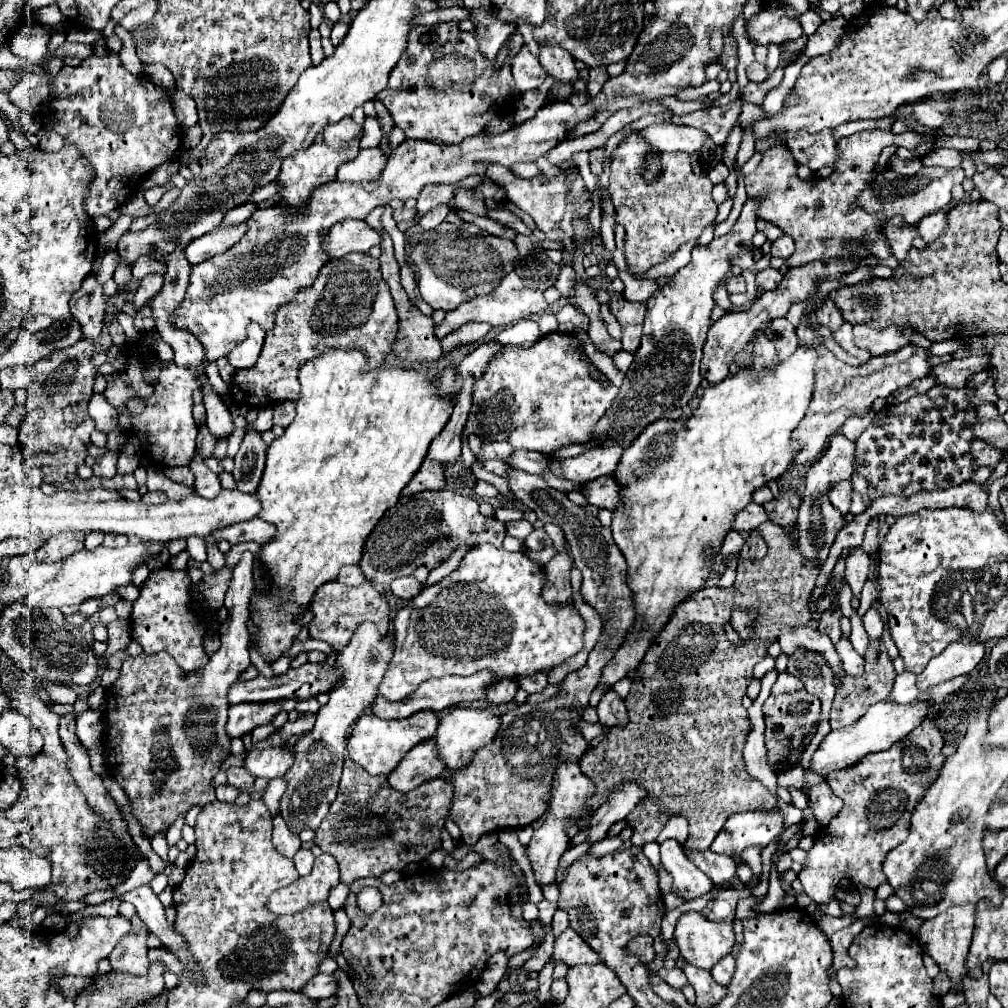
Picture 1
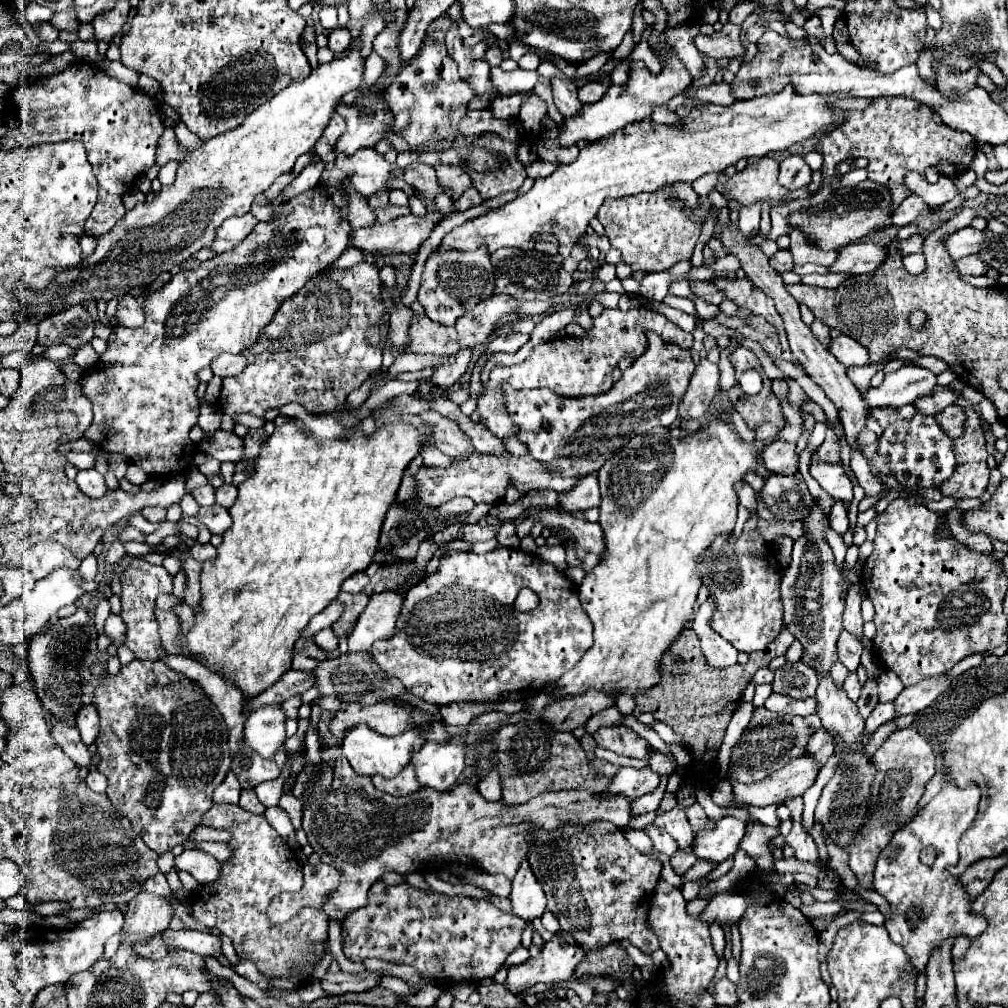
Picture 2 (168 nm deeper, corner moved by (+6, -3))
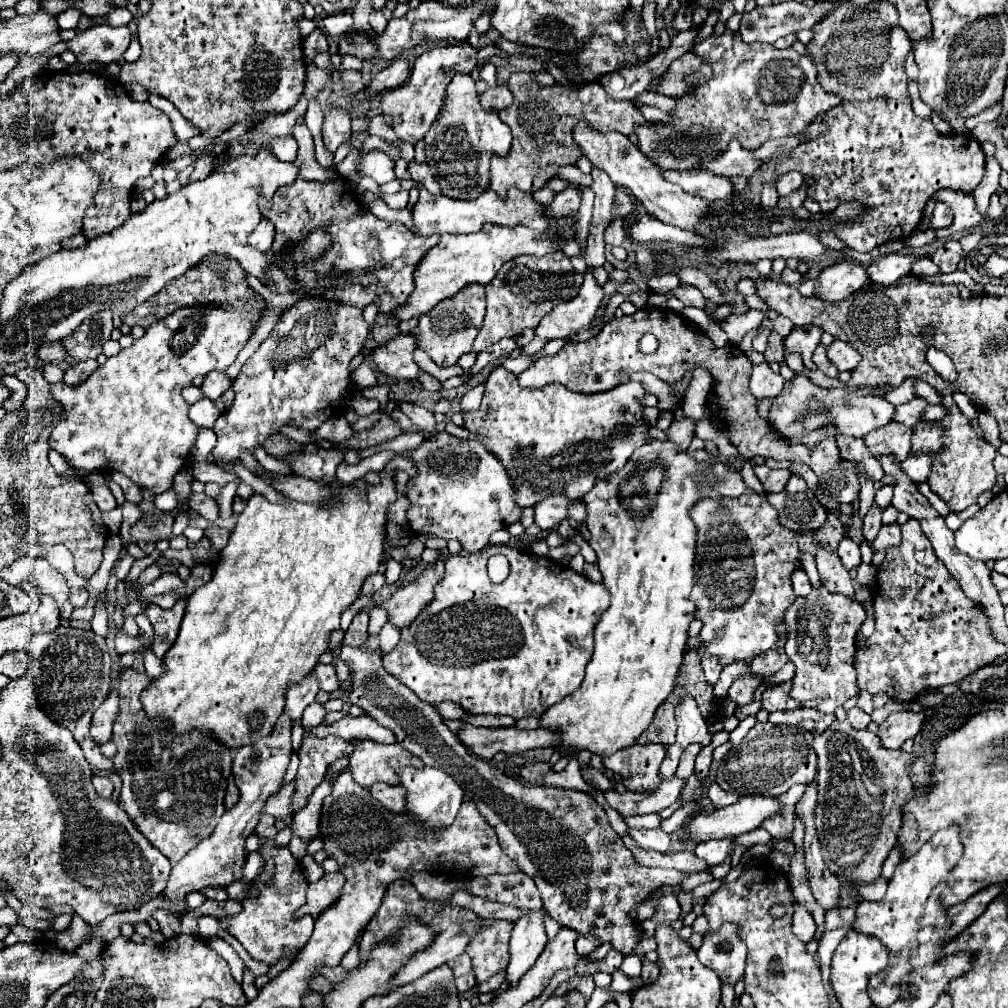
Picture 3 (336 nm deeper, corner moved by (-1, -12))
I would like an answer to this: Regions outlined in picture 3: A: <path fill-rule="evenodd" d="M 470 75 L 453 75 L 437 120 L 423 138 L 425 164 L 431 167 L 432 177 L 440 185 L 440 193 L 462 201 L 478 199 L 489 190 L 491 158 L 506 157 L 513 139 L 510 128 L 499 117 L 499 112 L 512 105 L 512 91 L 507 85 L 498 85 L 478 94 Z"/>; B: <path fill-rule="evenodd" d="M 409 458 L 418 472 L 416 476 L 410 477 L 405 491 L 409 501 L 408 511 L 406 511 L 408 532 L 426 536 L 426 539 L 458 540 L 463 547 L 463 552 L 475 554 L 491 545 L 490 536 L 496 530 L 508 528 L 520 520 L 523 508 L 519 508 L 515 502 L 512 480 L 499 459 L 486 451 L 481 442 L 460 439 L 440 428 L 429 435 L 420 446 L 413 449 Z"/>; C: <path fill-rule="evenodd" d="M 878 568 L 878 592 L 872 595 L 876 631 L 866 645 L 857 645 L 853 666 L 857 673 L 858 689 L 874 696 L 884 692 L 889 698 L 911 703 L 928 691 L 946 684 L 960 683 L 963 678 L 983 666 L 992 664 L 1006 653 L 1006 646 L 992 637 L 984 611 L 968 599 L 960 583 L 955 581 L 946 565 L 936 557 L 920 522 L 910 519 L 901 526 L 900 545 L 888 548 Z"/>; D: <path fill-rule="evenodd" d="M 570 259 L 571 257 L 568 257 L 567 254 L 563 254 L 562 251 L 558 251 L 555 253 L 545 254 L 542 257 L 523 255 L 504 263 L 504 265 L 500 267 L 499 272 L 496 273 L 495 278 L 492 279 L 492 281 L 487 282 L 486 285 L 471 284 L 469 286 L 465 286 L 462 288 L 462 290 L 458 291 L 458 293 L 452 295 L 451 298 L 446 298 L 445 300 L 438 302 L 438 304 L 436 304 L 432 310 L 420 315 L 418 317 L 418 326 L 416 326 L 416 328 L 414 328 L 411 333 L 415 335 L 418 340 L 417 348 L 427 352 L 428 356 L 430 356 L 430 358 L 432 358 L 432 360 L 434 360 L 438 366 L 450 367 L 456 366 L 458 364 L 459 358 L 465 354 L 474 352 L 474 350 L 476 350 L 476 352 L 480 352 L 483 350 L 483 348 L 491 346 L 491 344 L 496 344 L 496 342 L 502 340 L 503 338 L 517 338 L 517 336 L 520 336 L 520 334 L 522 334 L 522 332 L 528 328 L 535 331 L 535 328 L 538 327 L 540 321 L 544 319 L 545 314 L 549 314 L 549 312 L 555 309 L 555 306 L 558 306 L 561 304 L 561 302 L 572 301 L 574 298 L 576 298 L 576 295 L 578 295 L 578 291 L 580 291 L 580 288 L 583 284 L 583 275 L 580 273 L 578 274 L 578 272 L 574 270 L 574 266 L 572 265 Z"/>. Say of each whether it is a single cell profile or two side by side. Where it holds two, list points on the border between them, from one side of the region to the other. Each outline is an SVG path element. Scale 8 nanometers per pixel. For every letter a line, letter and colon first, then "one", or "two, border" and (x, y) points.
A: two, border (479, 94), (479, 101), (488, 110), (498, 113)
B: one
C: one
D: two, border (485, 285), (486, 305), (479, 331), (472, 342), (474, 349)

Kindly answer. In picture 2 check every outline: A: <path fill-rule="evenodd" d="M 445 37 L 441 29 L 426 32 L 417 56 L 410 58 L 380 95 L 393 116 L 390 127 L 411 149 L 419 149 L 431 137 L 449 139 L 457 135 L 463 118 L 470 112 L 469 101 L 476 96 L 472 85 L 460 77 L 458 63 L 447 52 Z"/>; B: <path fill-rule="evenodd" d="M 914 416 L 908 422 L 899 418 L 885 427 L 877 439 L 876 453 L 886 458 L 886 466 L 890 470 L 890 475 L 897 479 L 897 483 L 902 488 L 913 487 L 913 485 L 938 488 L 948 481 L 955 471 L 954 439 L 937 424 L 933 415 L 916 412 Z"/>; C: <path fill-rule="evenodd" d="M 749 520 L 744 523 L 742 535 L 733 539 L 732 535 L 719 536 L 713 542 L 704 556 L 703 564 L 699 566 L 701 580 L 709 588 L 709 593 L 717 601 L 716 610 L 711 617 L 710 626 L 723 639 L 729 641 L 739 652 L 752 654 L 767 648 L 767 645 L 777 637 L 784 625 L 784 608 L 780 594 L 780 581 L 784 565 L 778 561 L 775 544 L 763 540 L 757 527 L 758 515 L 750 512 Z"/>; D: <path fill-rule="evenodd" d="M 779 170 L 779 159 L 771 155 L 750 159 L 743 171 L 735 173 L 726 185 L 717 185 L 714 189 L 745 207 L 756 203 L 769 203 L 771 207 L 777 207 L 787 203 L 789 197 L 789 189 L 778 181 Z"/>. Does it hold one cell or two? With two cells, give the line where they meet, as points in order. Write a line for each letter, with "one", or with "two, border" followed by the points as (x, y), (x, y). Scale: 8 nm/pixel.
A: one
B: one
C: one
D: one

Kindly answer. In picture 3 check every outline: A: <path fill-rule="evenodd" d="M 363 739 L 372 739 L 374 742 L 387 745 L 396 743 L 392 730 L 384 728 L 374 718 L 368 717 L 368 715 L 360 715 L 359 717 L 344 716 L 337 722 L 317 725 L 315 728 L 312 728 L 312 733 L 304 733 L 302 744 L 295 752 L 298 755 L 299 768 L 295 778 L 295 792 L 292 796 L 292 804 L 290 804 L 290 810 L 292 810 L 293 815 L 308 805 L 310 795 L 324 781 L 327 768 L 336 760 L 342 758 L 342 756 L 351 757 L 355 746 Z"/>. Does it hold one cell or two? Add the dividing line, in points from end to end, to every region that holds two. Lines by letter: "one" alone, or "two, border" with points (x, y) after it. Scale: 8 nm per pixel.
A: two, border (310, 733), (317, 737), (333, 734), (345, 740), (353, 740), (356, 737), (361, 739)

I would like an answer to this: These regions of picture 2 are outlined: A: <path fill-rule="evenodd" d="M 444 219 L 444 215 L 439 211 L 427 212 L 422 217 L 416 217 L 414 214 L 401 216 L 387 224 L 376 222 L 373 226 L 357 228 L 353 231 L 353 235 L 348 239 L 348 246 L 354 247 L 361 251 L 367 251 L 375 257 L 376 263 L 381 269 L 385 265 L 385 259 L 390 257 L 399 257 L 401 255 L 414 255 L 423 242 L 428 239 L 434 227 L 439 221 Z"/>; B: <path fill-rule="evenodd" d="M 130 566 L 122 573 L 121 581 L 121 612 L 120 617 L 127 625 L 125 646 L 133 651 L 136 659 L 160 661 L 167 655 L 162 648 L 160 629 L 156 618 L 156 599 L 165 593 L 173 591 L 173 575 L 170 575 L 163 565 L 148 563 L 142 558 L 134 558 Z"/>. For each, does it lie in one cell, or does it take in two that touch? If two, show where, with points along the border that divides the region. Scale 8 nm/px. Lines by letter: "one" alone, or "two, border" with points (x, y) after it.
A: one
B: one

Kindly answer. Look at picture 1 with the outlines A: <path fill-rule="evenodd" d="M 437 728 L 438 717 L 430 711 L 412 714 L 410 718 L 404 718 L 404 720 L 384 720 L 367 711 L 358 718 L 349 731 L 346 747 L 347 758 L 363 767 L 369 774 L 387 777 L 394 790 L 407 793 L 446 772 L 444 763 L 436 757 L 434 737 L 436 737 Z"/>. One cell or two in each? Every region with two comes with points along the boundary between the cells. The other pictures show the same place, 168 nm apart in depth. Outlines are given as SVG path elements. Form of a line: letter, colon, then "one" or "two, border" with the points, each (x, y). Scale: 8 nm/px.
A: two, border (433, 739), (430, 738), (419, 742), (412, 747), (385, 776)

